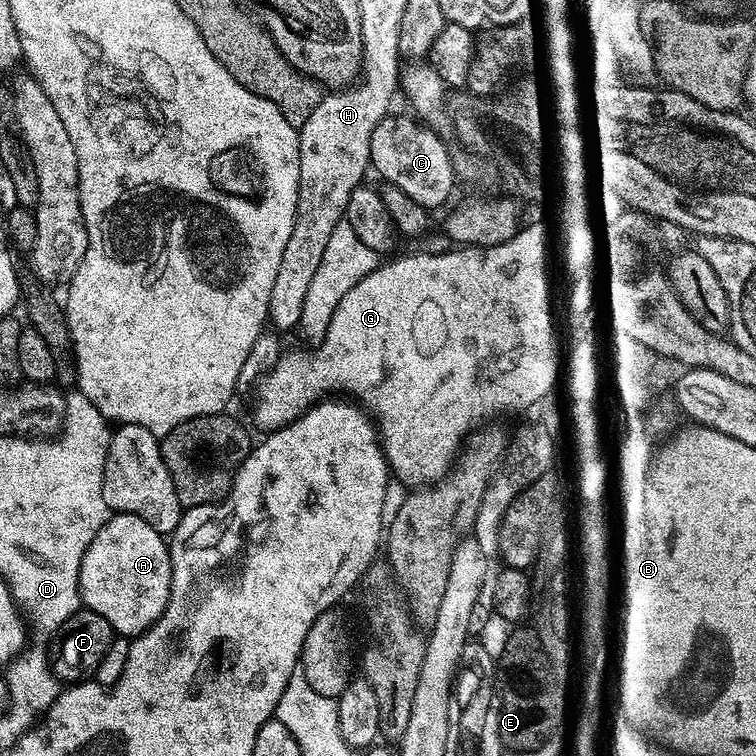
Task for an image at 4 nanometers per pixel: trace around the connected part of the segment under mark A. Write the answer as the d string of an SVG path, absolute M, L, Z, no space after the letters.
M118 512L109 515L108 521L94 534L94 542L86 550L82 558L80 570L80 599L83 607L94 614L102 614L106 622L110 622L113 633L120 632L127 638L135 638L145 632L166 610L170 594L170 578L172 577L172 554L169 545L164 544L165 537L150 522L142 522L134 514Z

